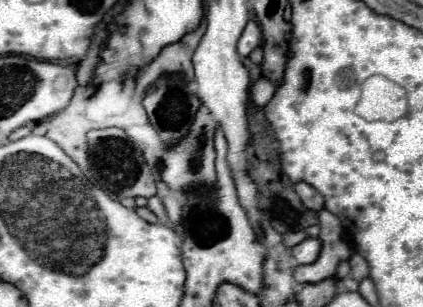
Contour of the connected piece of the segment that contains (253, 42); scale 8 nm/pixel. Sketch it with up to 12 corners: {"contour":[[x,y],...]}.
{"contour":[[249,20],[237,52],[249,56],[261,46],[261,28],[255,20]]}

